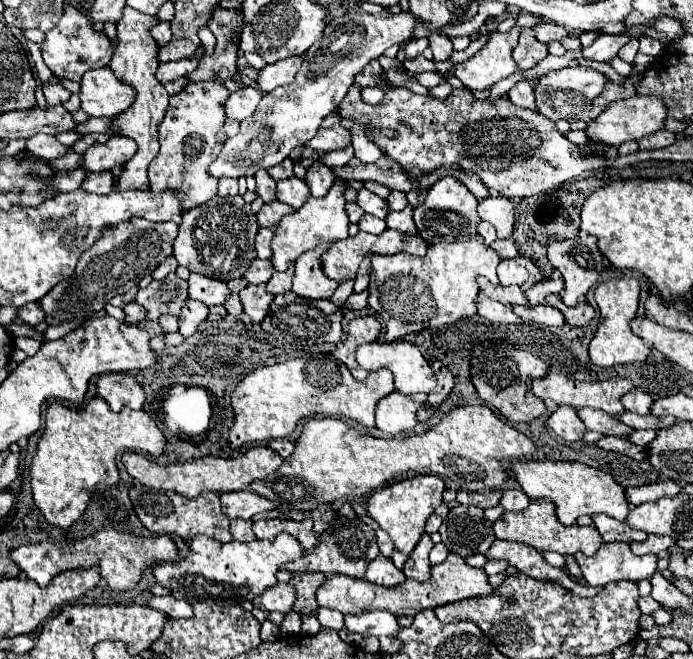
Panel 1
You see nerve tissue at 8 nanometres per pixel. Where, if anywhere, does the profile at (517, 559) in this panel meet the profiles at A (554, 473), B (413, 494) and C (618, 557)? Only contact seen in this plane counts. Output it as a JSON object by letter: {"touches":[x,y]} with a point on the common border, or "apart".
{"A":"apart","B":"apart","C":{"touches":[595,586]}}

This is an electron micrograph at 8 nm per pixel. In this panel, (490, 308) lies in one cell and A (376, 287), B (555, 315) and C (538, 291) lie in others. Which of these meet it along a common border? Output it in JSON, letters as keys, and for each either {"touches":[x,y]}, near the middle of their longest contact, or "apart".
{"A":{"touches":[475,302]},"B":{"touches":[516,313]},"C":"apart"}

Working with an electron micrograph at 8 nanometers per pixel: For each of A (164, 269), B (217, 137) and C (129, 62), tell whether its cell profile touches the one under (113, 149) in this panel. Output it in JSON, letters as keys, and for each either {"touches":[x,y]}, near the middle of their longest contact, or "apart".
{"A":"apart","B":"apart","C":{"touches":[133,141]}}

